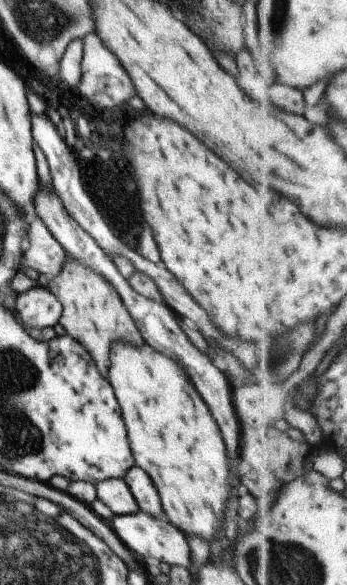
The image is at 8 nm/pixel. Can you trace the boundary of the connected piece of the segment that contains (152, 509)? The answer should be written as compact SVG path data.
M132 465L125 473L124 481L128 484L140 511L165 518L158 490L144 469Z

